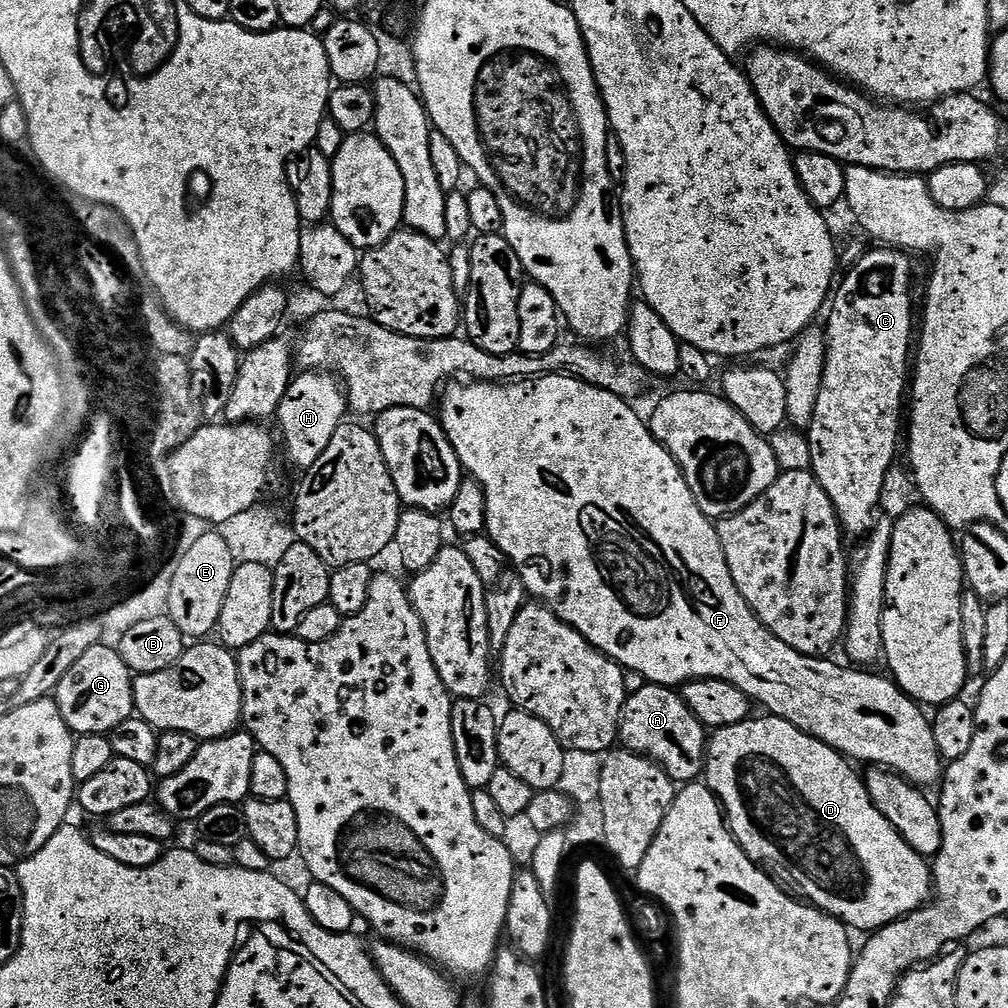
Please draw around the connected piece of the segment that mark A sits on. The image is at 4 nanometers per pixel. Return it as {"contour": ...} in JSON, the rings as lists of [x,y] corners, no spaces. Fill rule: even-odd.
{"contour":[[[647,683],[644,690],[629,695],[620,712],[618,740],[627,751],[660,765],[674,782],[696,782],[701,779],[709,737],[704,724],[690,714],[690,706],[686,706],[675,687]]]}

